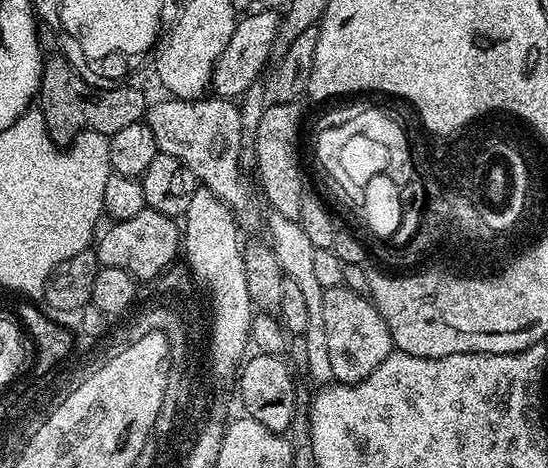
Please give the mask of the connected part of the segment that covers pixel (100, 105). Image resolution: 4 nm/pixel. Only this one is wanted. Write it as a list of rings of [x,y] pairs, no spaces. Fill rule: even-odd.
[[[46,57],[41,67],[39,108],[49,119],[52,131],[64,134],[70,127],[85,128],[108,136],[119,132],[119,128],[127,128],[127,124],[135,124],[144,119],[147,105],[135,88],[128,84],[92,86],[83,75],[73,71],[67,59],[61,57]]]

